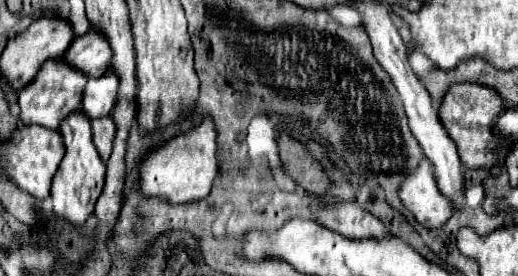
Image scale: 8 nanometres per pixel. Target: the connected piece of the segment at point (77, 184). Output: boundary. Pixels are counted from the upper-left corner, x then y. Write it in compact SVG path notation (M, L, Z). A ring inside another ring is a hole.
M80 109L78 111L72 111L66 119L62 119L60 123L60 135L62 135L62 141L64 141L64 147L66 147L66 153L64 153L64 159L52 179L52 191L50 191L50 199L54 203L54 211L72 221L74 225L82 225L88 215L94 211L94 203L96 199L100 197L102 193L102 187L104 187L104 173L106 173L106 165L102 163L94 143L92 143L92 127L90 127L90 119L86 117L86 113L82 113ZM86 185L90 189L90 199L88 203L84 203L80 199L80 187Z

